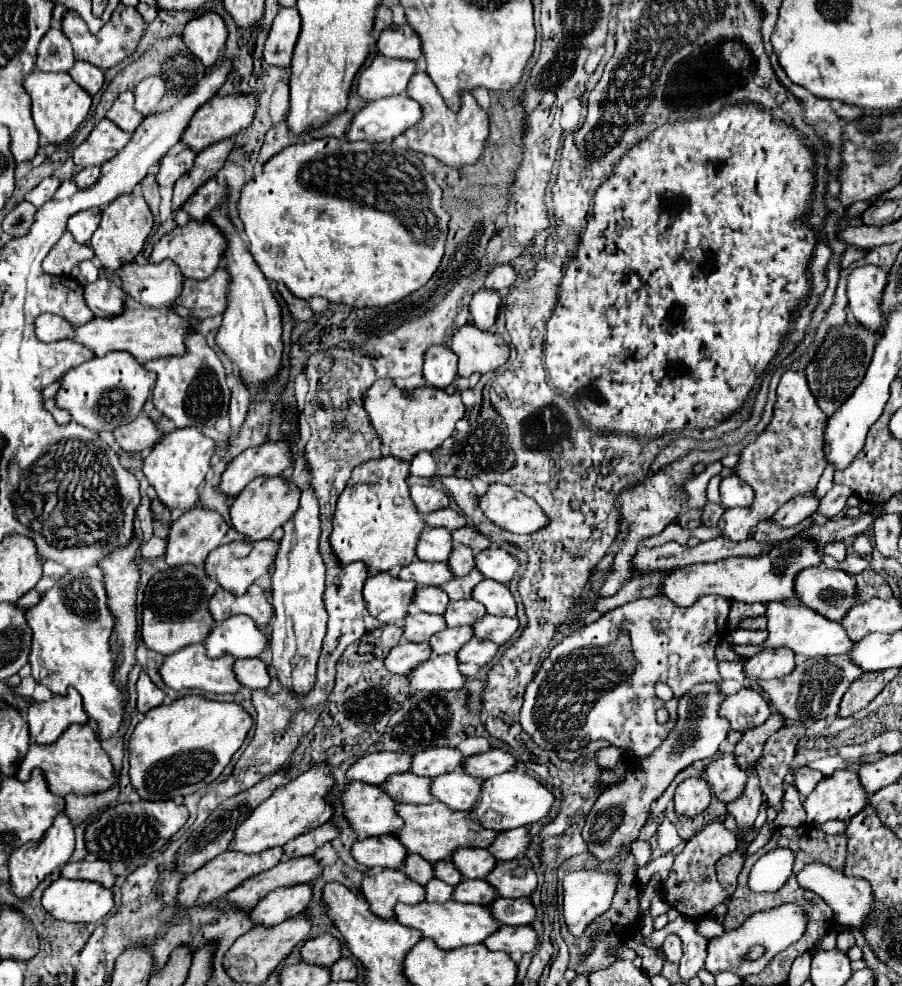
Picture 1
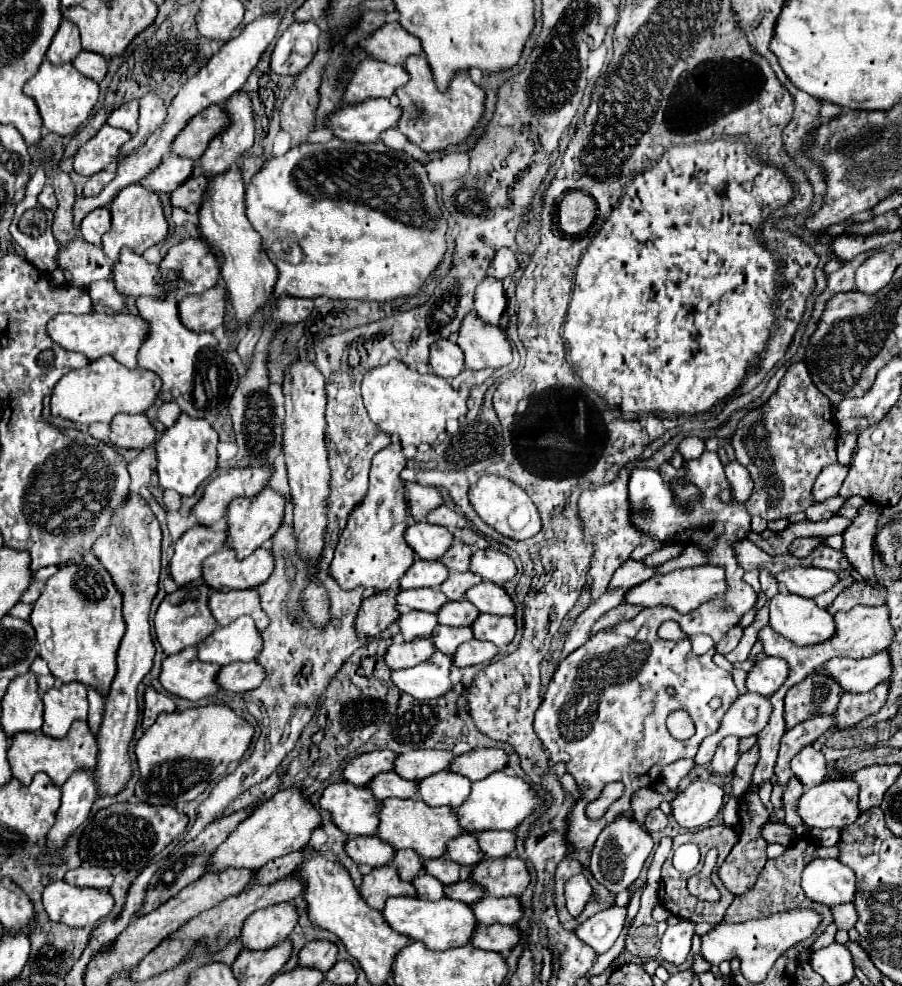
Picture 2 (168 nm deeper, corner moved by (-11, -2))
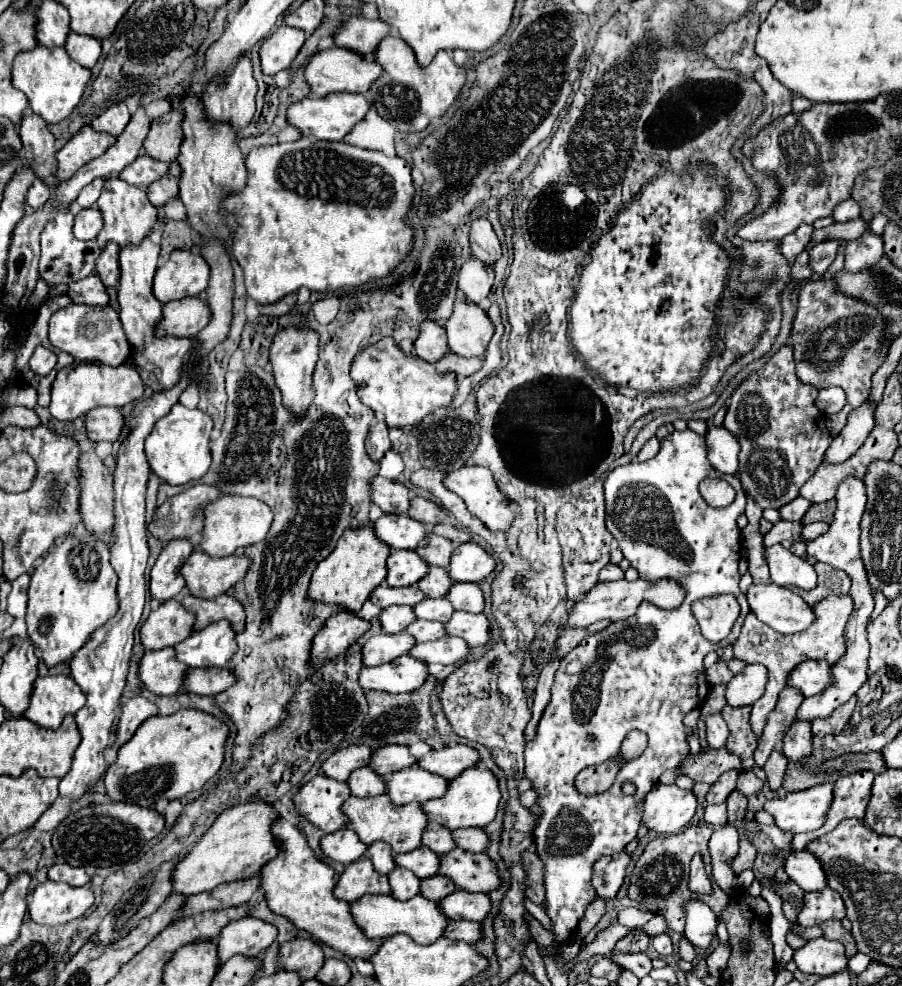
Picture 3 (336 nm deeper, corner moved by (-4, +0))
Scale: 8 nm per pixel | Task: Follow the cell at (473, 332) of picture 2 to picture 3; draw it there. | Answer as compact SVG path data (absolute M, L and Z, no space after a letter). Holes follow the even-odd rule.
M456 300L450 318L444 324L448 332L448 346L458 356L484 356L486 346L494 334L494 326L486 312L466 300Z

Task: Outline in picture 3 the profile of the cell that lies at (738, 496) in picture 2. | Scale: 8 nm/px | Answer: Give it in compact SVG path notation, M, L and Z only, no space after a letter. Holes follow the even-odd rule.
M708 420L706 446L708 446L708 460L716 470L726 474L738 472L740 442L730 430L726 430L724 426L714 426L712 420Z

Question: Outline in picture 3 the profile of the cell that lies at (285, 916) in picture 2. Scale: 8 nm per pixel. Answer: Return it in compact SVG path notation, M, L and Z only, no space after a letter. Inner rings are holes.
M252 916L230 922L222 928L218 940L218 964L222 966L234 954L242 954L248 958L260 956L272 942L276 940L276 928L272 924L264 924Z

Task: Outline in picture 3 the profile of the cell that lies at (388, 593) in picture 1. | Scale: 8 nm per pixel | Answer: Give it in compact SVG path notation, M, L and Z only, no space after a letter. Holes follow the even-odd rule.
M350 612L332 614L312 640L312 648L310 648L312 668L318 670L326 660L334 660L352 642L358 642L358 638L362 638L362 634L368 628L370 628L370 622L358 618L356 614L350 614Z

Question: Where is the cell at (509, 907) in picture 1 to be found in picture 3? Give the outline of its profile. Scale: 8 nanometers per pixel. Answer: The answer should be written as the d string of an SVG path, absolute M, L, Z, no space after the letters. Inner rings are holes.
M456 890L438 902L438 908L448 920L474 920L480 922L490 912L490 900L486 894L472 894Z

